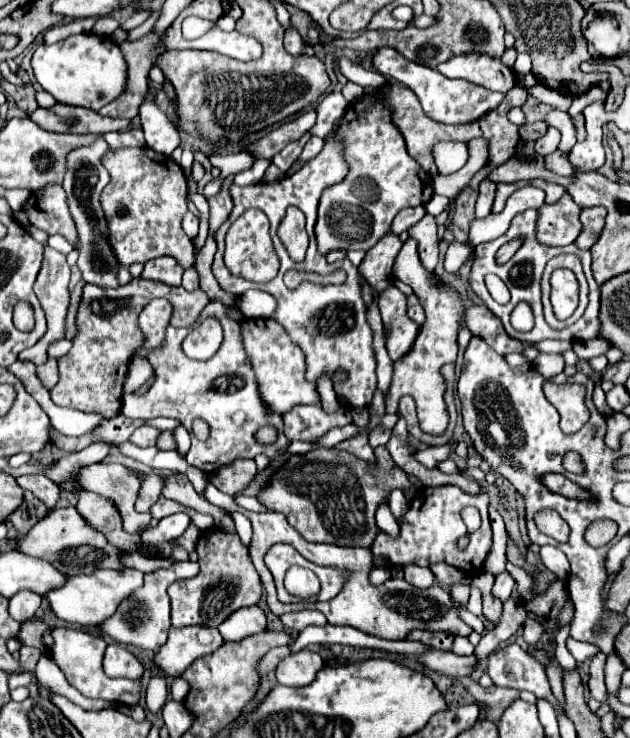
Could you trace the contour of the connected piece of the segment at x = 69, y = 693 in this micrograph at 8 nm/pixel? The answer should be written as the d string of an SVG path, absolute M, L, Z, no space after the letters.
M46 653L40 657L34 673L36 673L38 681L46 687L48 693L52 693L52 695L64 695L64 697L68 697L72 703L80 705L82 709L94 711L94 709L104 709L112 705L110 701L88 699L88 697L84 697L82 693L78 693L78 691L64 679L64 675L60 673L58 665L56 665L56 663L50 659L50 655L46 655Z

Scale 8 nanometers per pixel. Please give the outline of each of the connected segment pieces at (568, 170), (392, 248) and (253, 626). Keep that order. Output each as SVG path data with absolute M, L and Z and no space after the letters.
M556 151L556 153L550 153L550 155L546 155L544 159L548 159L548 169L552 169L552 173L556 173L556 175L572 175L572 165L568 165L568 159L566 159L566 155L564 153L560 153L560 151Z
M389 234L382 237L370 251L366 251L366 257L358 269L374 291L382 293L388 285L392 285L392 263L402 245L398 236Z
M242 607L236 609L236 613L232 613L232 617L228 617L224 623L220 623L218 629L224 641L242 641L266 629L266 615L260 607Z

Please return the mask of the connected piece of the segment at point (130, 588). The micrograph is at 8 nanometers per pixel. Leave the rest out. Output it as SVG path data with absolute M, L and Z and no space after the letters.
M98 569L92 575L76 575L68 579L64 589L56 589L56 593L48 593L50 607L54 615L66 623L78 625L102 625L108 617L112 617L122 601L126 601L138 587L144 585L144 573L136 569Z

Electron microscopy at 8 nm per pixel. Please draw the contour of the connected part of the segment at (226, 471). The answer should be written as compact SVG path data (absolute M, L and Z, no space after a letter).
M248 459L248 461L236 461L236 465L226 465L224 469L210 473L209 479L220 491L228 495L238 495L250 485L254 475L256 475L256 463Z

